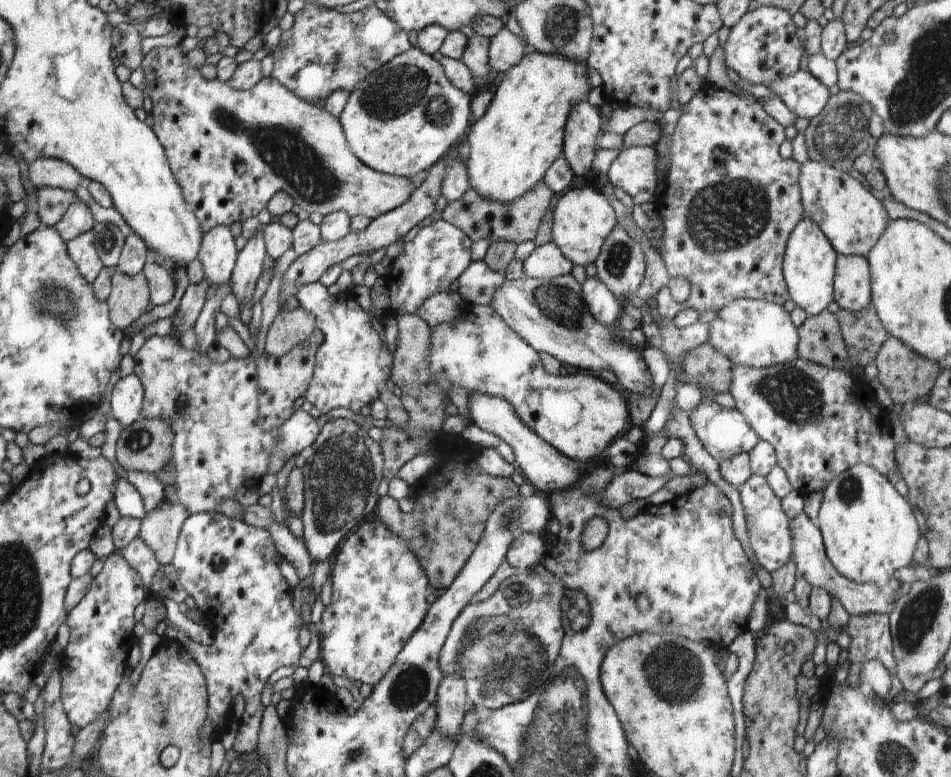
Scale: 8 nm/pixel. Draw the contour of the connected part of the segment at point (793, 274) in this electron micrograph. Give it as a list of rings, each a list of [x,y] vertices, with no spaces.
[[[803,217],[790,233],[783,256],[783,277],[785,278],[789,298],[796,307],[800,307],[807,316],[822,312],[834,300],[833,278],[837,252],[811,219]]]

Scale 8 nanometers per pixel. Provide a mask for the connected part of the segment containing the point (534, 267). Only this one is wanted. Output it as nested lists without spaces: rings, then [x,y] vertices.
[[[552,242],[536,247],[523,262],[524,277],[545,279],[567,275],[573,264]]]

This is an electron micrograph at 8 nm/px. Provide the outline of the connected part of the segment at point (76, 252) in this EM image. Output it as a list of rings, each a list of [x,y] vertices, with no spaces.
[[[93,231],[85,232],[66,243],[69,255],[79,267],[80,274],[89,283],[94,282],[96,276],[100,274],[100,270],[105,266],[102,266],[103,262],[96,250]]]

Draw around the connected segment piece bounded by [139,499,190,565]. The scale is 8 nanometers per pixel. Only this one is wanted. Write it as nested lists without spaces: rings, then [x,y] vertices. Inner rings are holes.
[[[165,499],[157,509],[148,511],[141,518],[139,537],[155,551],[160,565],[167,565],[172,562],[181,526],[189,515],[179,502]]]

